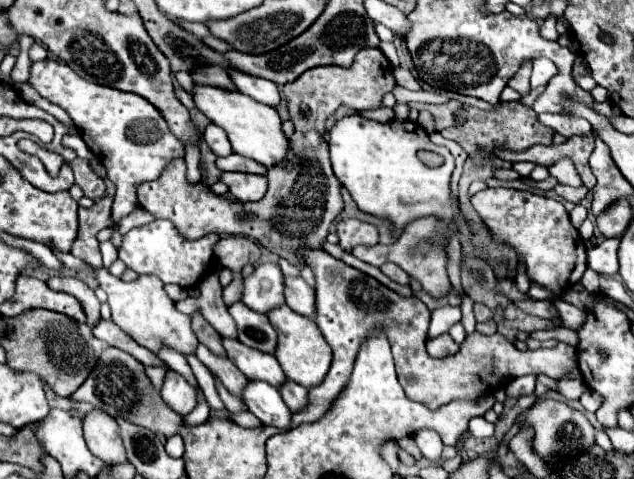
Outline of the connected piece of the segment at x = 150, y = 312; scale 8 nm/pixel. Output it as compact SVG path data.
M104 267L94 271L100 287L108 293L108 305L112 309L112 321L128 333L138 345L156 353L162 345L178 349L180 353L194 353L198 339L190 327L190 317L176 311L174 301L166 295L164 283L152 275L138 275L138 279L124 283L122 279L110 275Z

